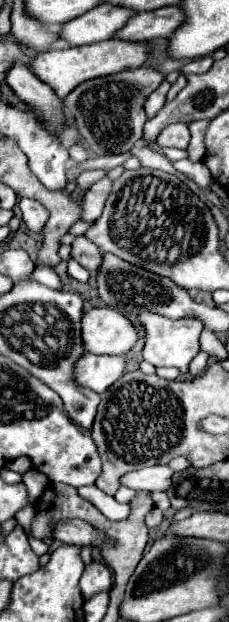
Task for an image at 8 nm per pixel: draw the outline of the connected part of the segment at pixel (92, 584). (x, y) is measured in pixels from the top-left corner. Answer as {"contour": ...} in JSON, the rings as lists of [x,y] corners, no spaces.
{"contour":[[[92,562],[86,566],[80,578],[80,590],[84,598],[90,598],[98,592],[106,592],[112,588],[112,574],[104,562]]]}

